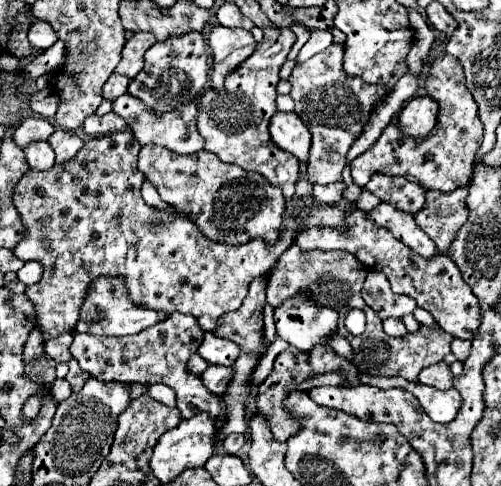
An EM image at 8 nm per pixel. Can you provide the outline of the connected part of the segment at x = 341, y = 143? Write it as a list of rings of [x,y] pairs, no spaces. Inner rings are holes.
[[[331,44],[327,50],[315,54],[307,62],[297,62],[289,78],[293,90],[291,98],[295,102],[295,114],[301,116],[307,124],[313,144],[309,152],[307,178],[313,184],[331,184],[341,182],[341,170],[345,168],[347,150],[361,136],[373,108],[385,102],[389,88],[381,84],[363,84],[359,78],[347,76],[343,72],[343,46]]]

